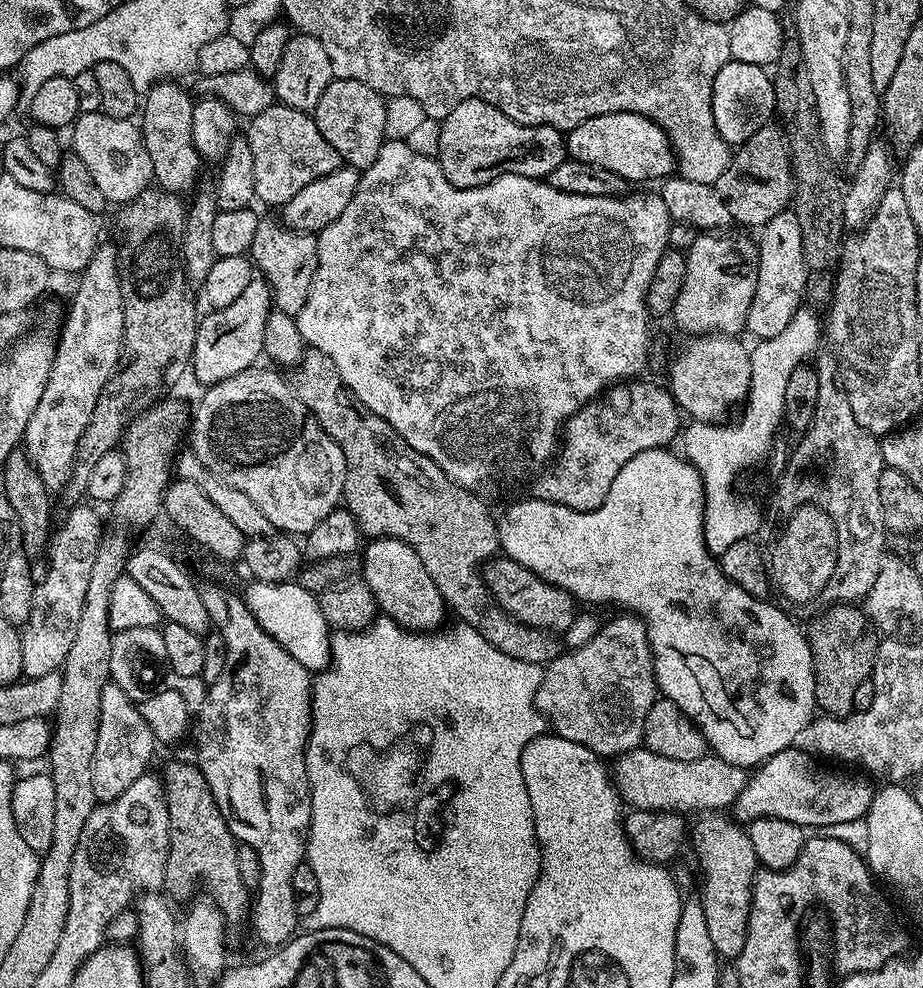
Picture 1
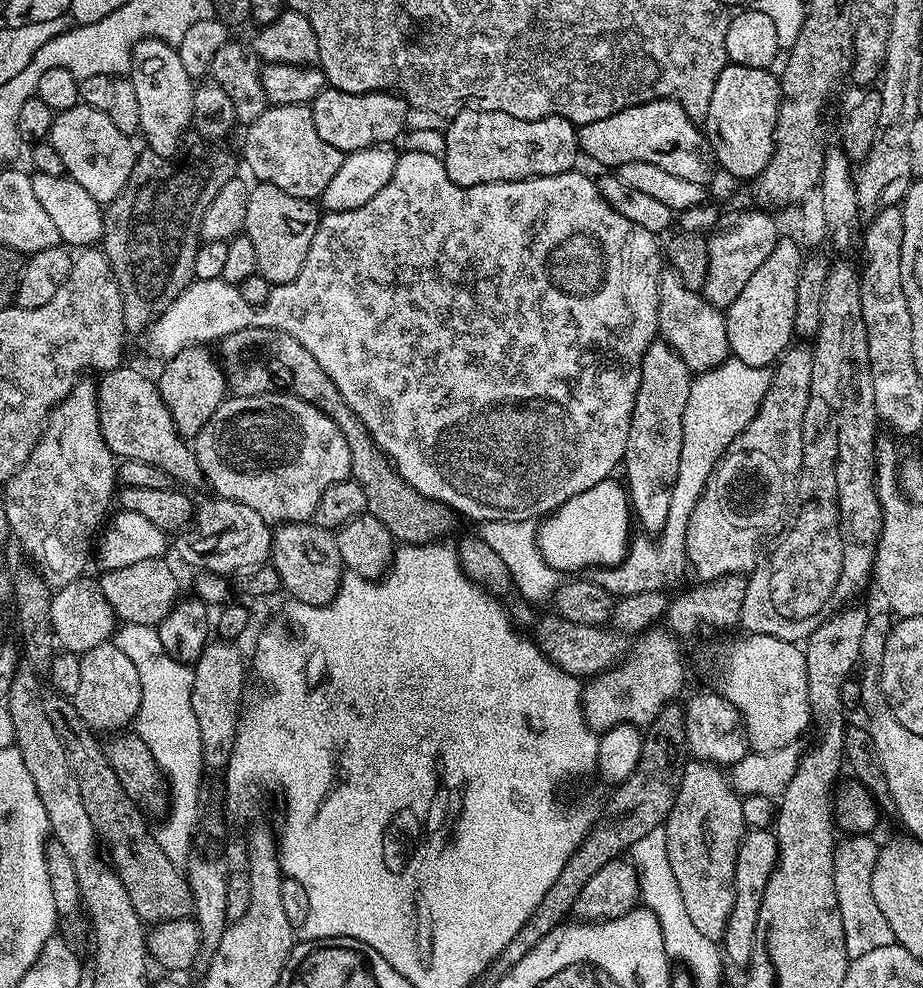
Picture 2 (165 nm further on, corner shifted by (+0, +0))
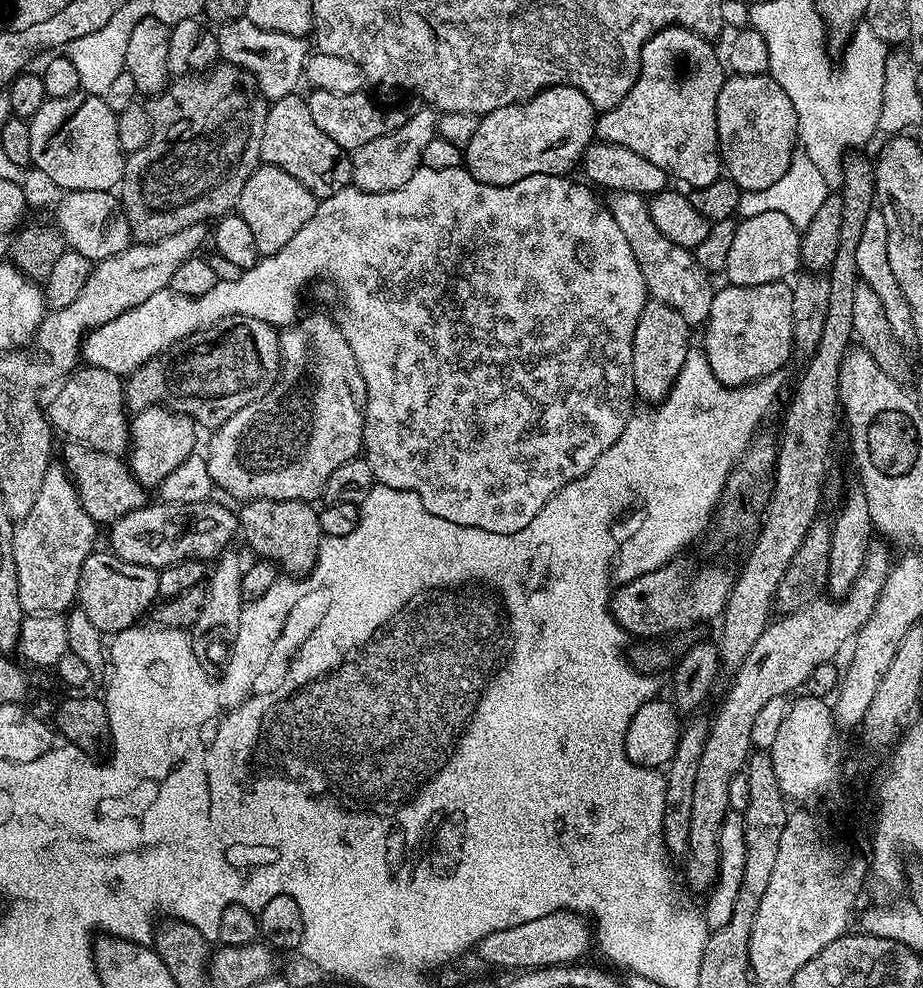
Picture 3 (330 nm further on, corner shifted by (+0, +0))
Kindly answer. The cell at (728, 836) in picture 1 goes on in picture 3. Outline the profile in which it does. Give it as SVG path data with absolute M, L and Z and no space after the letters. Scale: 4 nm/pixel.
M883 543L871 545L864 559L858 578L850 586L847 596L840 599L817 598L796 612L773 619L768 629L754 642L746 662L736 671L728 697L720 704L716 717L711 717L708 737L698 762L698 778L694 778L694 802L690 810L690 842L684 864L684 876L696 892L707 893L716 883L720 861L720 826L730 811L730 778L748 763L753 751L752 727L754 718L770 702L779 696L787 697L795 688L803 689L810 674L818 666L831 664L837 658L840 647L847 645L866 626L866 618L874 614L874 606L886 586L886 578L894 560L888 557Z

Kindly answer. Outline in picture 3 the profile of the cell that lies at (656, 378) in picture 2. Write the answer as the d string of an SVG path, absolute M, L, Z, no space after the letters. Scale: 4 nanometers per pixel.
M649 299L645 304L638 318L638 326L634 330L632 355L634 386L639 399L652 400L651 402L666 399L668 391L672 389L682 370L682 362L686 362L686 354L690 347L688 332L690 332L689 324L674 306L666 306L666 302L658 302L654 299Z

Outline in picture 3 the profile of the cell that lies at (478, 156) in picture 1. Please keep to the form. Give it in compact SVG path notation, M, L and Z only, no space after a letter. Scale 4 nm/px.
M571 84L544 88L529 100L502 106L478 119L474 138L462 149L463 167L478 182L510 186L538 174L562 176L581 163L584 151L596 136L598 109L582 90Z

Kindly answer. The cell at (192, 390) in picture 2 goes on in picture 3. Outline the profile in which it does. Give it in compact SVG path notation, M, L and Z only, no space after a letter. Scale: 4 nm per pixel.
M167 406L143 408L135 413L130 420L130 451L126 456L126 463L132 469L134 478L145 489L159 489L162 478L182 466L182 462L186 462L186 458L197 451L196 432L196 421L180 412L173 412Z

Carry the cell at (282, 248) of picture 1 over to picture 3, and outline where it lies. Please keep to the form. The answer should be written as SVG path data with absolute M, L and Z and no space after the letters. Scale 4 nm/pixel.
M261 163L254 174L246 178L246 186L242 186L236 208L241 218L249 224L254 234L254 246L258 246L261 256L272 256L282 250L282 246L286 246L286 242L290 242L290 238L294 238L294 234L310 222L310 218L314 218L317 203L318 197L306 190L298 178L290 178L290 174L286 174L286 170L278 170L278 166Z

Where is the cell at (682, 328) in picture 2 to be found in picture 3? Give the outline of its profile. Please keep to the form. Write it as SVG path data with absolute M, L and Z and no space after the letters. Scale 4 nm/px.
M613 192L607 197L606 207L614 222L618 222L622 234L626 234L626 242L630 242L634 258L638 258L638 270L642 270L649 297L658 302L666 302L666 306L674 306L689 326L707 325L710 302L714 295L713 277L702 270L702 266L698 266L695 255L689 249L670 242L670 238L666 238L666 234L654 226L648 200L637 192Z

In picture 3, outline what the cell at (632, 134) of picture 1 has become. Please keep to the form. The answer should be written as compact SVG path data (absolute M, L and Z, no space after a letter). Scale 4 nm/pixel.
M673 26L654 34L644 43L640 73L630 94L618 106L599 113L596 136L605 144L626 146L634 154L650 158L654 166L662 166L673 181L681 180L689 189L721 179L716 107L726 68L712 44L689 28Z

